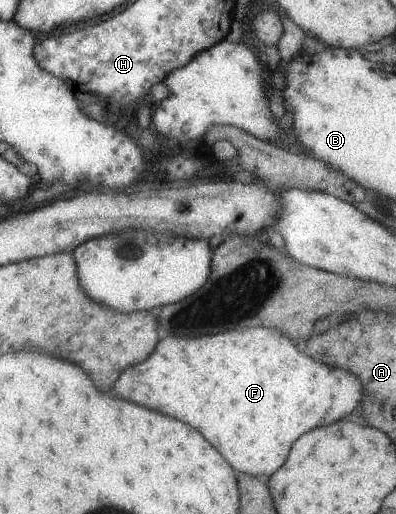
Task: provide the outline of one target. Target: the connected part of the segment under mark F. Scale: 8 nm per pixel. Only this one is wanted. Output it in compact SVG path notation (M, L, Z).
M248 327L244 330L232 330L232 332L222 332L222 334L212 334L212 336L175 337L168 336L158 341L153 351L149 353L148 358L140 361L128 368L118 376L116 384L114 384L116 396L140 404L144 408L150 408L154 412L160 412L164 416L176 418L180 422L192 424L192 428L196 428L222 456L224 460L236 471L236 473L244 473L252 476L270 476L273 472L280 468L280 465L286 460L291 444L304 432L316 428L316 426L324 426L340 419L347 419L346 414L350 414L356 404L360 402L360 382L356 380L356 376L352 376L350 372L344 372L334 367L322 364L309 356L306 356L301 346L292 344L291 340L277 330L268 327Z

